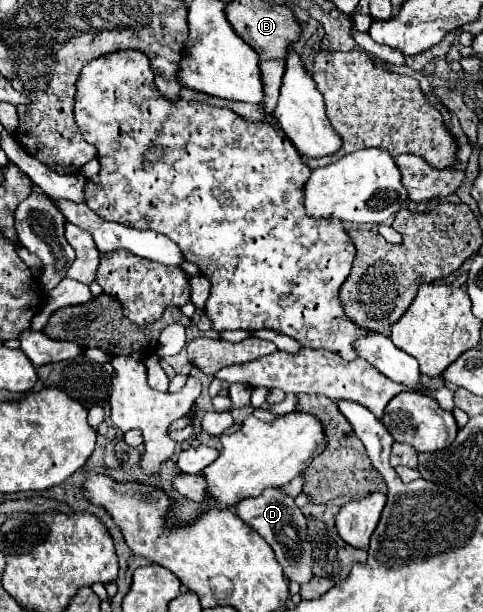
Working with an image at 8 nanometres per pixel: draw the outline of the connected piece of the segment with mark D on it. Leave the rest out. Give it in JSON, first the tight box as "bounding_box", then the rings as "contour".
{"bounding_box":[236,487,312,585],"contour":[[[268,487],[258,497],[242,499],[236,505],[236,513],[246,525],[256,529],[268,541],[268,545],[276,553],[276,561],[280,563],[284,575],[290,581],[296,581],[302,585],[312,579],[312,571],[310,571],[312,551],[310,551],[310,543],[306,539],[306,519],[302,515],[302,511],[296,507],[292,497],[288,497],[280,487]]]}

